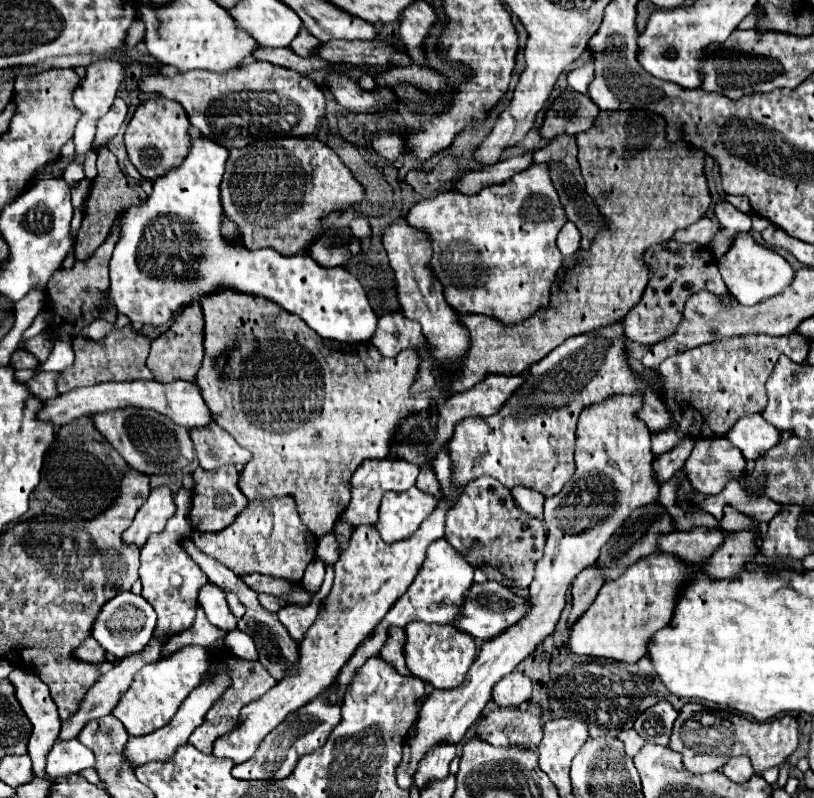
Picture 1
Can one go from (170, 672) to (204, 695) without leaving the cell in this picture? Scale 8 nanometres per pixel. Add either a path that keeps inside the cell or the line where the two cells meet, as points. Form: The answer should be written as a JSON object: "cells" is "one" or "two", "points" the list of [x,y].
{"cells":"two","points":[[171,721],[172,717],[181,707],[181,704],[187,699],[187,696],[200,686],[204,675],[209,674]]}

